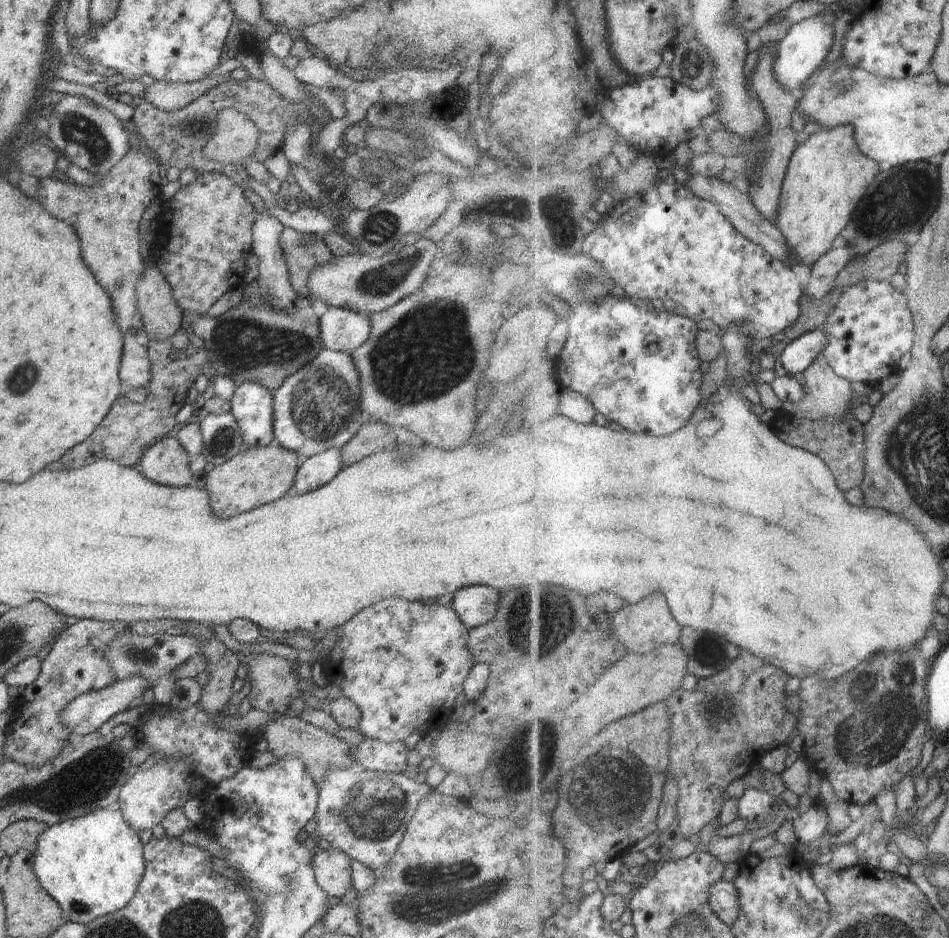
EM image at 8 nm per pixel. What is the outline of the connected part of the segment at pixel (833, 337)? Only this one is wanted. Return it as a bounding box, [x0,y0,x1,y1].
[823,277,916,385]

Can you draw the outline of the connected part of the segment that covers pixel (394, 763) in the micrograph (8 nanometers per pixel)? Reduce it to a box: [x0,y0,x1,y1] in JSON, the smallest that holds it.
[351,737,408,775]

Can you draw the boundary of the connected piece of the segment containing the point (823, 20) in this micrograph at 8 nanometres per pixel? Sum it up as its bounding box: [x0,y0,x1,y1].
[775,13,834,92]

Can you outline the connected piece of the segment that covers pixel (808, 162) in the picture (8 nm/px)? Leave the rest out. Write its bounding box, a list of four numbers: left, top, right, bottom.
[776,126,880,268]

